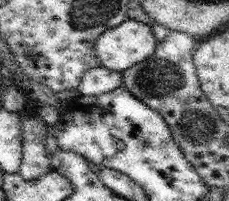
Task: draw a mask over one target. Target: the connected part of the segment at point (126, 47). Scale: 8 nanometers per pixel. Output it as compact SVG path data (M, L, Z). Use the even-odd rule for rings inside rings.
M128 18L128 21L106 30L95 44L101 65L123 72L148 59L154 54L158 43L150 27Z

